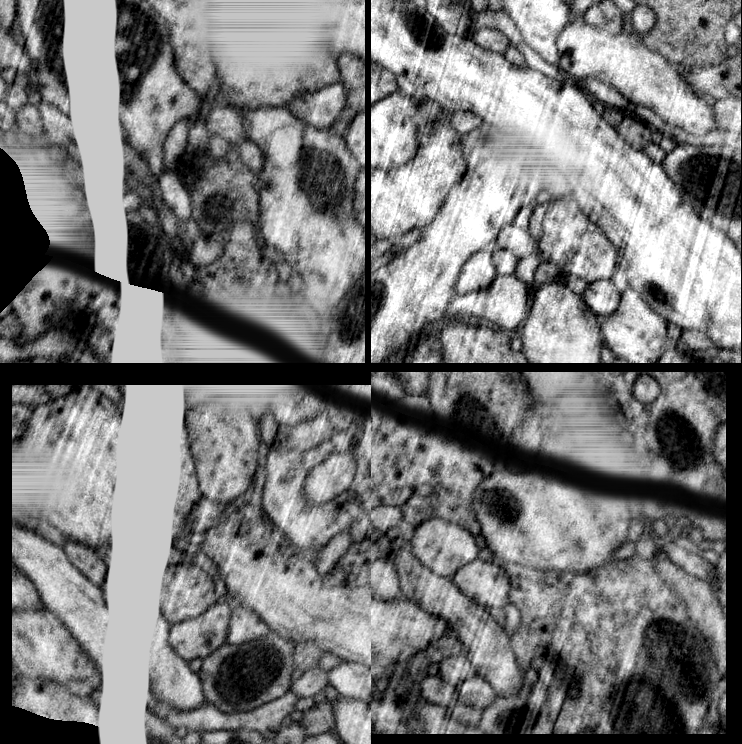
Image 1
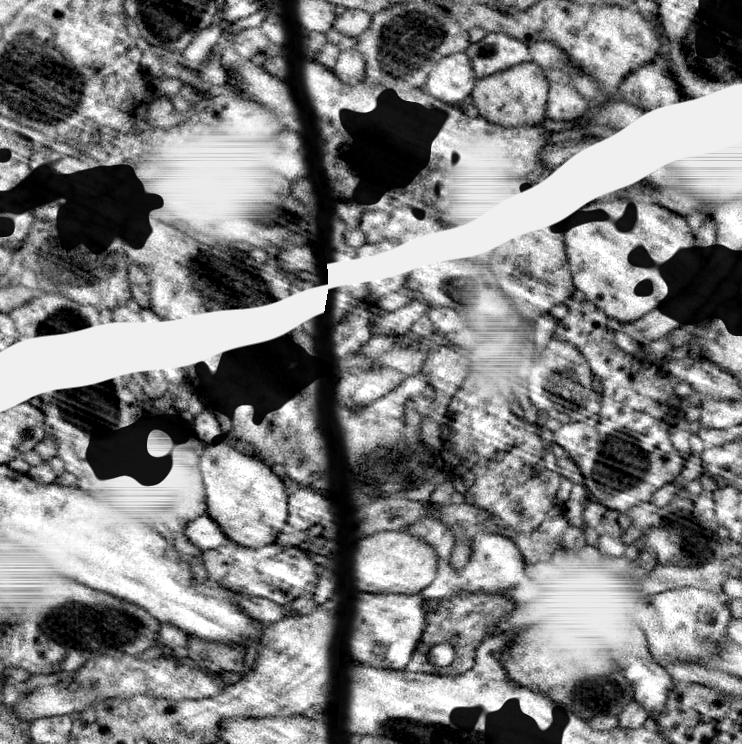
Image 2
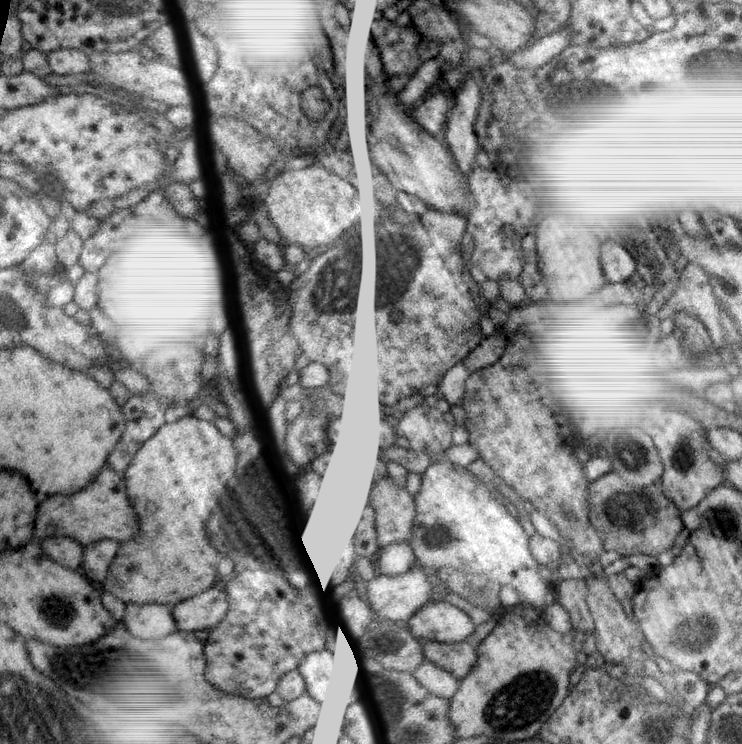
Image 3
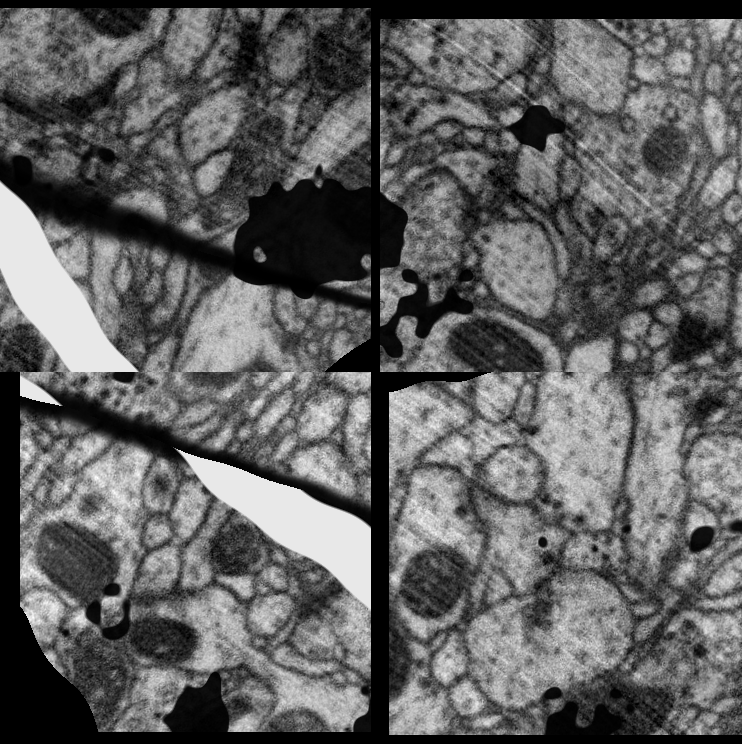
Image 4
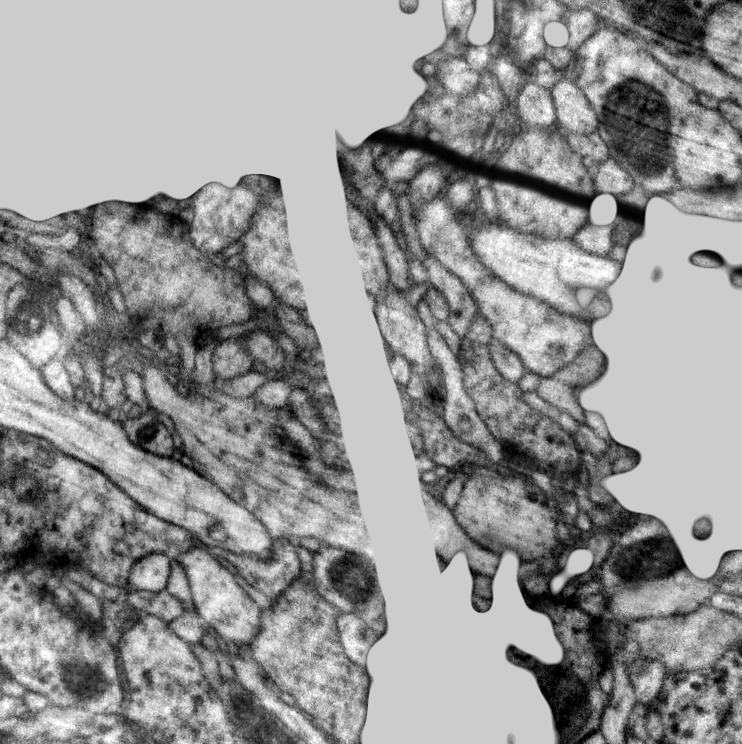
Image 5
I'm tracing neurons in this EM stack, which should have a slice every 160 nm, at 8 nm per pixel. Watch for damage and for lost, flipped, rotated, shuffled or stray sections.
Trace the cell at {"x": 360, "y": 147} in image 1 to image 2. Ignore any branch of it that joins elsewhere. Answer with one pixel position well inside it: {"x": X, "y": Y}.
{"x": 379, "y": 629}

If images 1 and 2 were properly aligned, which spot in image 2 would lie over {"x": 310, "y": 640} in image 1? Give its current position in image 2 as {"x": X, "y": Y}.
{"x": 360, "y": 66}

